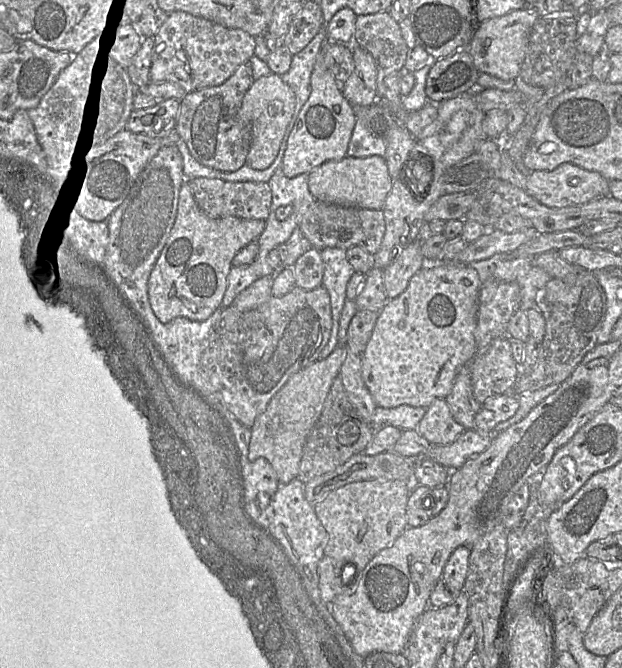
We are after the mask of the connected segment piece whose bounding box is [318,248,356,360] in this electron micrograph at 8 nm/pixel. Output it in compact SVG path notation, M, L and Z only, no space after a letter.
M325 248L320 251L324 266L322 286L330 295L332 329L328 343L320 352L319 359L327 358L339 345L338 330L342 309L346 301L346 288L355 270L347 261L346 250Z

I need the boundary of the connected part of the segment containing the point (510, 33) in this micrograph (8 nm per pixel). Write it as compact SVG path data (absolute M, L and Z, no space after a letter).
M524 7L479 23L467 45L467 51L476 69L480 73L487 73L502 80L517 78L526 56L530 34L539 18L532 7Z

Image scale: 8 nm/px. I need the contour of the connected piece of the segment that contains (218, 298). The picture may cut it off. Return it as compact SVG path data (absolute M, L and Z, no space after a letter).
M185 179L179 192L174 225L148 279L149 302L157 318L162 323L177 317L206 320L221 306L232 259L238 251L258 240L264 228L263 220L208 216L197 205Z

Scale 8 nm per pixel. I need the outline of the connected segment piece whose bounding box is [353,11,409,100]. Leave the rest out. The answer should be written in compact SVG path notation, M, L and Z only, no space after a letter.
M387 11L357 16L353 43L370 53L375 62L377 100L380 100L384 97L385 79L403 72L409 51L399 23Z

